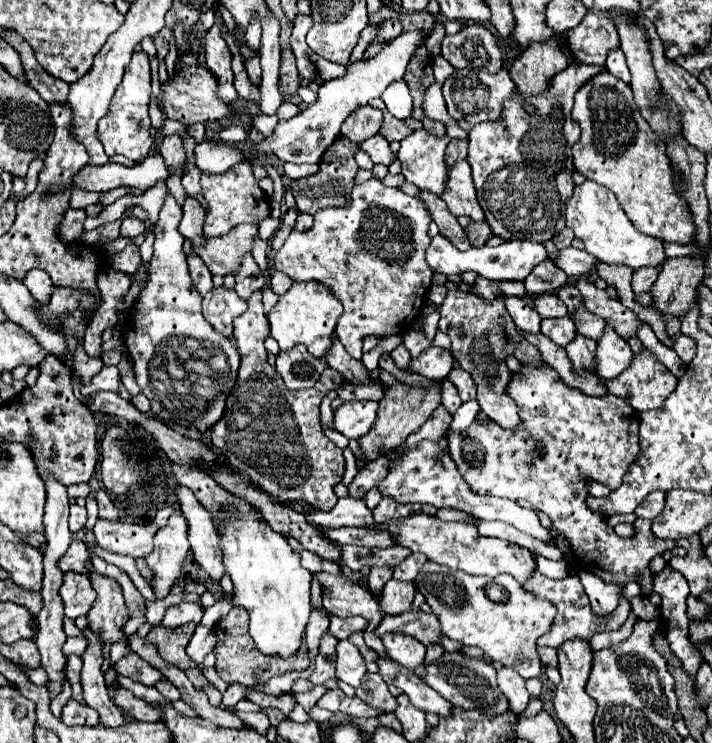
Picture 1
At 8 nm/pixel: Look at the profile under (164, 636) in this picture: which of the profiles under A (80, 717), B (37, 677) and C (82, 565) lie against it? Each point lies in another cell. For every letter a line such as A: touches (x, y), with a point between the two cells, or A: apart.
A: apart
B: apart
C: apart

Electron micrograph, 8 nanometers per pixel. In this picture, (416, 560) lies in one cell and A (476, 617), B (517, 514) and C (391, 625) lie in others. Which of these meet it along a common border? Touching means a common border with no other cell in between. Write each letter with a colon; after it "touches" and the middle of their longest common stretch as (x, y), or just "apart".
A: touches (419, 570)
B: apart
C: apart

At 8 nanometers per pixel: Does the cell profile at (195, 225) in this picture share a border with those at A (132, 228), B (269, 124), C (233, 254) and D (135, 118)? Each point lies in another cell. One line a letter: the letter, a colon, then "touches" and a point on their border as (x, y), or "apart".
A: apart
B: apart
C: touches (201, 245)
D: apart

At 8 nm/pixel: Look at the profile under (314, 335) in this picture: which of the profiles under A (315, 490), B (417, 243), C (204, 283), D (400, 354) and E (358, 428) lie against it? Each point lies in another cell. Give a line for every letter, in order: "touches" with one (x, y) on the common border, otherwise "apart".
A: touches (268, 323)
B: touches (332, 294)
C: apart
D: apart
E: apart

